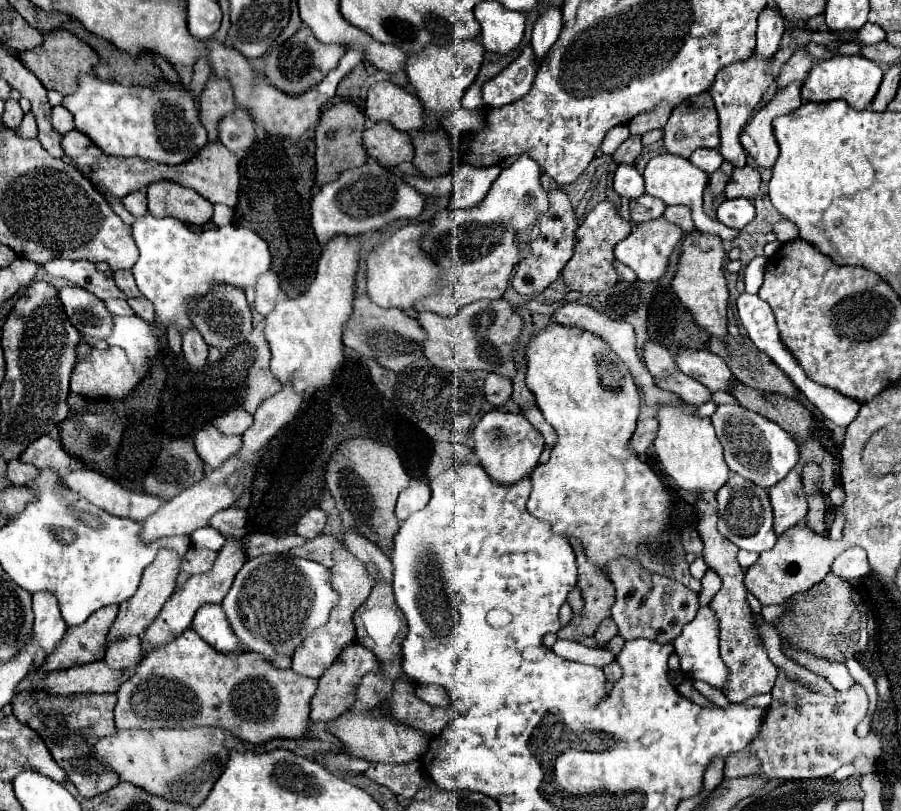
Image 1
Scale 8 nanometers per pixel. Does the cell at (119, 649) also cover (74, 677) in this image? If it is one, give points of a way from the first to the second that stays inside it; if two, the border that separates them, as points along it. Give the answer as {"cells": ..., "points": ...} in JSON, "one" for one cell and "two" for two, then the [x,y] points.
{"cells":"two","points":[[104,659],[108,663],[108,666],[110,666],[110,668],[119,671],[128,669],[130,666],[135,665],[135,663],[139,663]]}

